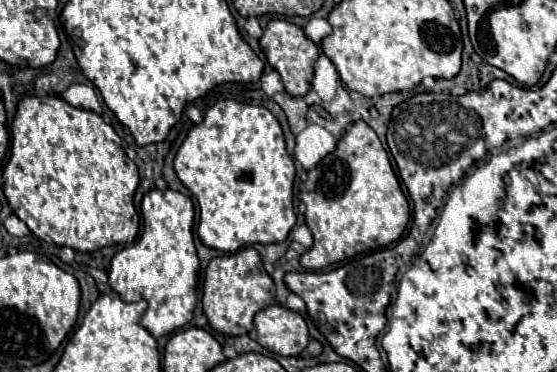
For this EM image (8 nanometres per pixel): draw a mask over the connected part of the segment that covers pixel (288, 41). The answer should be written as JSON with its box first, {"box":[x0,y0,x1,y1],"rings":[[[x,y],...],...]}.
{"box":[260,19,318,97],"rings":[[[272,19],[268,27],[264,29],[264,35],[260,37],[260,49],[264,51],[268,63],[280,73],[284,89],[294,97],[304,97],[312,83],[314,73],[314,61],[318,59],[318,47],[312,43],[300,27],[296,27],[290,21],[284,19]]]}

